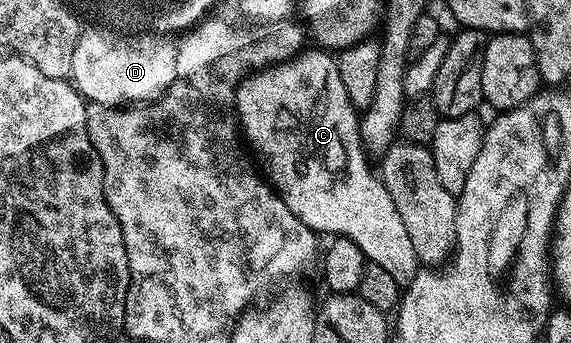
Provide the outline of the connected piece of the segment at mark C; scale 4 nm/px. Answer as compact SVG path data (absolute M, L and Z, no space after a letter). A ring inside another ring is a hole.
M302 50L289 60L262 67L242 79L237 85L235 101L240 131L248 147L261 155L268 183L299 222L318 234L333 232L329 234L334 237L346 236L363 250L368 263L383 266L400 286L409 284L419 270L415 246L411 246L411 238L403 226L403 218L399 218L399 210L395 210L395 202L391 202L391 194L387 194L374 169L372 172L365 165L367 153L361 146L358 109L347 98L336 59L325 50L309 51Z

